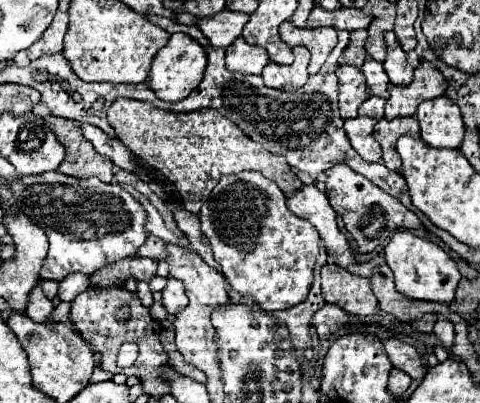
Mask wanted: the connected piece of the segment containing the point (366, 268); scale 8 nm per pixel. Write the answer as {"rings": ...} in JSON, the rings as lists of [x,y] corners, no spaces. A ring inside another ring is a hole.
{"rings":[[[304,185],[288,199],[288,209],[302,219],[308,219],[320,233],[322,241],[326,243],[326,249],[336,255],[336,263],[340,263],[344,269],[348,269],[354,275],[370,277],[372,269],[376,265],[384,263],[384,257],[378,255],[372,261],[358,263],[348,241],[336,227],[336,213],[332,205],[328,203],[328,197],[316,187],[316,185]]]}

